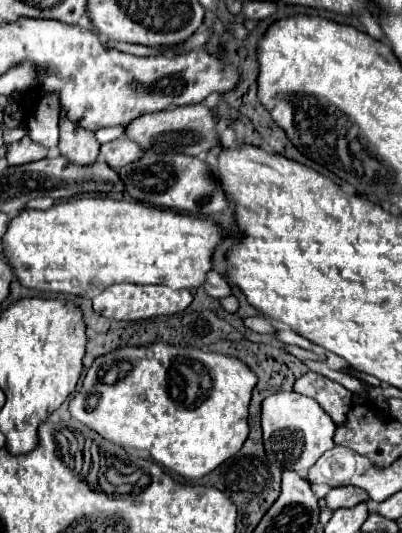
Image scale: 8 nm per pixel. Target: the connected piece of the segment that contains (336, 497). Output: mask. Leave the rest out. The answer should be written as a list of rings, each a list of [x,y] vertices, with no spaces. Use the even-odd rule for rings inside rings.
[[[337,486],[325,498],[327,508],[331,508],[331,510],[351,508],[351,506],[357,506],[357,504],[367,502],[367,500],[369,500],[369,496],[365,494],[365,490],[361,490],[357,486]]]

